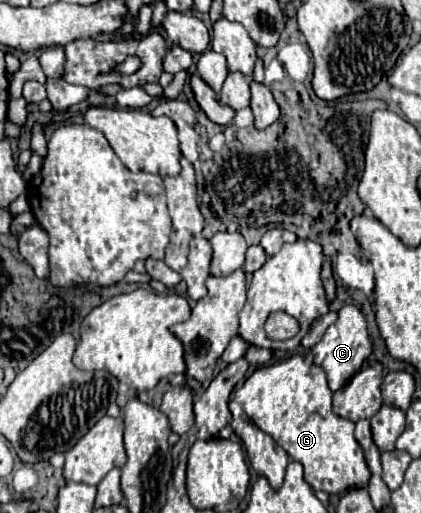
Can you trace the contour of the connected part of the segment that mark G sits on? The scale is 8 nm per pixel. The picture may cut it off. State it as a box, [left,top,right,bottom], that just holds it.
[235,355,369,495]

